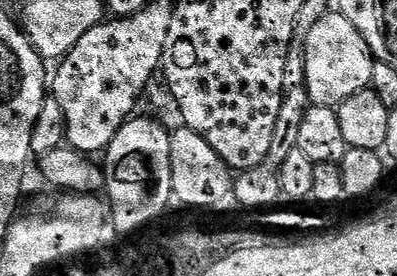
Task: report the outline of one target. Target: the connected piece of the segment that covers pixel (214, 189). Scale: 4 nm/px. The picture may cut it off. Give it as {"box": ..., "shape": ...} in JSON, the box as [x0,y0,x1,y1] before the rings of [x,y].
{"box":[169,125,236,211],"shape":[[[179,125],[171,131],[171,148],[169,149],[169,161],[171,162],[171,193],[176,200],[180,199],[187,207],[200,207],[203,211],[227,211],[236,206],[235,202],[235,175],[217,153],[213,153],[213,145],[201,137],[193,129],[185,125]]]}

